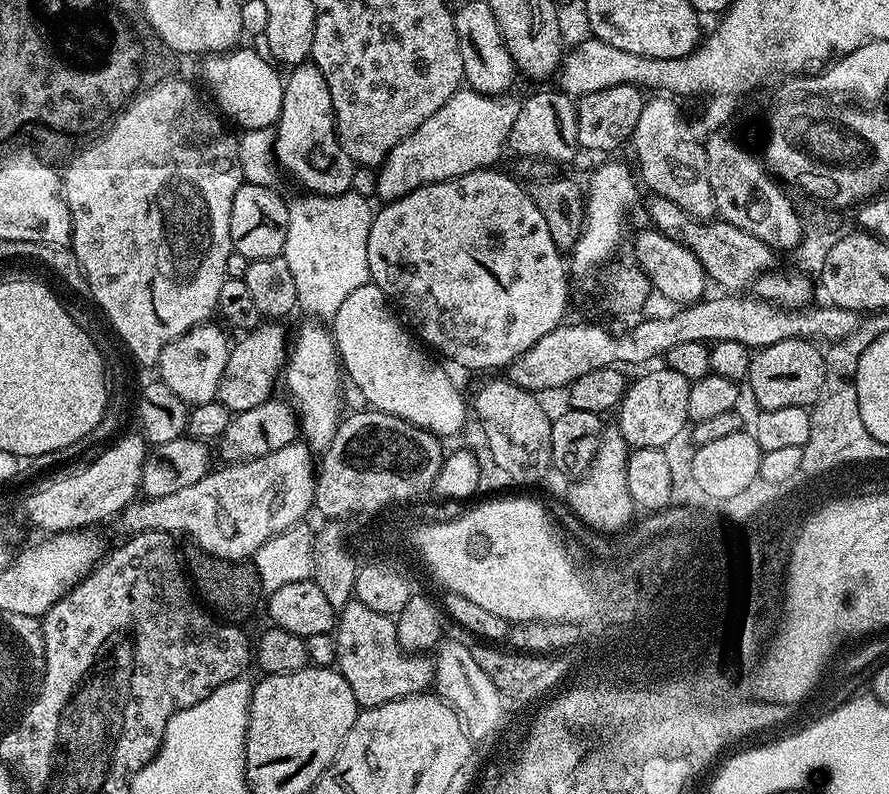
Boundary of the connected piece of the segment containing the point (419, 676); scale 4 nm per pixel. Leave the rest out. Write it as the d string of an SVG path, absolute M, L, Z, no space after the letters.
M352 598L344 608L339 609L334 629L336 638L335 667L350 682L350 690L354 690L354 698L361 709L377 708L386 702L394 702L398 698L412 696L415 692L426 692L433 687L436 678L435 663L427 655L413 654L400 645L396 633L396 621L386 614L378 614L378 610L370 610L370 606L362 606L362 602Z

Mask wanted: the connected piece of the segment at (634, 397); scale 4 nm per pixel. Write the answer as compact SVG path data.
M666 366L656 367L648 370L653 372L633 379L620 400L618 427L629 449L663 449L670 438L689 423L686 406L690 399L690 381L682 378L678 370L670 370Z

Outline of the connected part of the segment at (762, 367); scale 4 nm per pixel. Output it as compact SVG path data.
M786 338L782 342L774 342L774 346L766 346L753 351L746 377L746 388L748 384L753 398L756 399L755 407L760 410L783 410L786 406L808 408L815 404L822 390L822 378L824 377L824 352L816 348L819 347L813 341Z

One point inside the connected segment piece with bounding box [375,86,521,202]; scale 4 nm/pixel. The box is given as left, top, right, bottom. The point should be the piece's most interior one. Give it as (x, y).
(470, 131)

